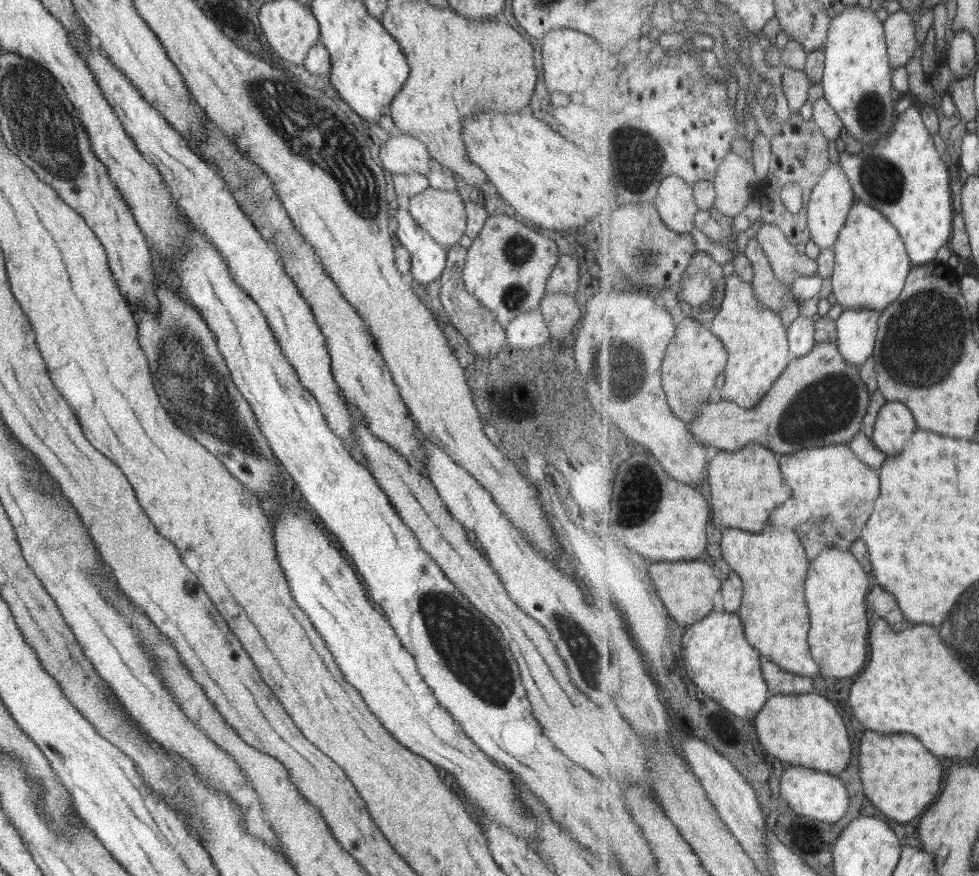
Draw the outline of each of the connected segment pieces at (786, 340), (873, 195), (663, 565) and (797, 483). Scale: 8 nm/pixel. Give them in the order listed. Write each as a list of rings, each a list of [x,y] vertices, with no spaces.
[[[733,273],[727,277],[726,304],[718,319],[706,324],[730,348],[731,358],[726,372],[723,399],[741,404],[744,408],[757,407],[775,388],[778,379],[798,358],[791,348],[789,327],[783,314],[769,307],[756,292],[753,282]]]
[[[911,106],[900,114],[894,134],[886,141],[868,145],[860,154],[845,150],[842,153],[842,166],[846,169],[860,200],[882,210],[890,220],[902,231],[910,254],[917,264],[935,262],[940,250],[952,241],[955,220],[958,213],[954,208],[954,192],[952,192],[952,172],[942,158],[942,152],[936,146],[934,133],[927,126],[923,110]]]
[[[706,561],[658,562],[652,566],[656,584],[660,586],[662,598],[676,619],[692,626],[712,615],[716,610],[716,594],[725,587],[725,577],[718,568]]]
[[[849,443],[808,448],[808,450],[786,454],[786,456],[781,454],[781,460],[782,468],[788,476],[787,480],[790,480],[790,484],[794,486],[795,494],[792,499],[774,511],[770,524],[780,524],[780,527],[790,526],[798,530],[798,534],[806,542],[809,555],[813,559],[830,549],[852,548],[854,542],[864,536],[868,520],[872,518],[870,510],[874,508],[874,504],[868,504],[868,502],[874,502],[876,498],[882,496],[882,478],[876,467],[862,460],[862,457]]]

